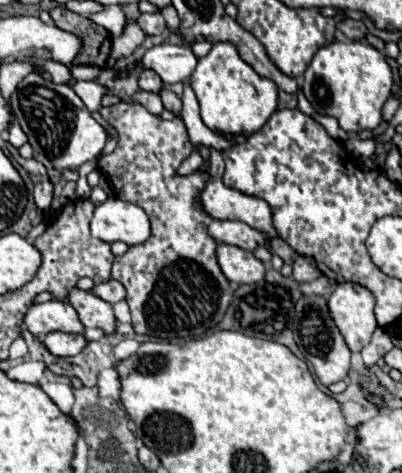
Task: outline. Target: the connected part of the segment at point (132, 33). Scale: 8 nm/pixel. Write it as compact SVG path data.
M136 22L126 24L124 32L116 38L112 38L112 50L110 56L112 58L122 58L122 56L130 56L142 42L144 42L144 32L140 30L140 26Z

